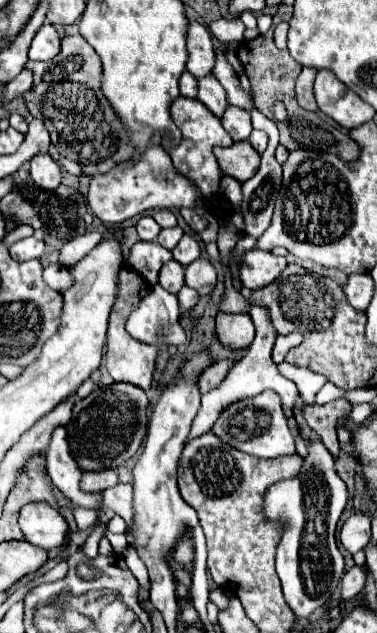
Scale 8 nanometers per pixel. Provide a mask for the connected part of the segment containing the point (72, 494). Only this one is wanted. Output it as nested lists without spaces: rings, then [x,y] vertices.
[[[63,427],[55,429],[45,455],[47,455],[47,473],[53,485],[71,501],[73,507],[83,507],[83,509],[101,507],[99,505],[99,501],[103,501],[101,493],[83,493],[79,489],[81,469],[71,457],[71,451],[67,445],[67,433]]]

